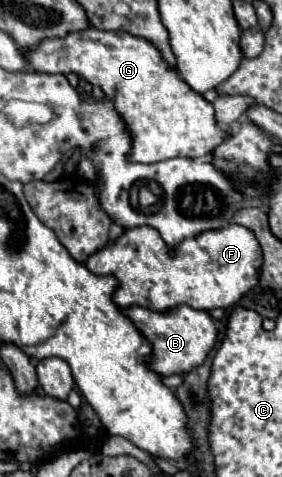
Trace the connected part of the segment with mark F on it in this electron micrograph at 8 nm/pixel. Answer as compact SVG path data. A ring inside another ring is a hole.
M227 225L223 231L203 231L195 239L183 239L179 247L175 247L175 255L167 255L167 243L159 239L159 231L153 227L131 227L131 231L123 231L115 241L109 241L103 249L89 255L85 267L97 275L113 275L119 281L119 287L113 293L113 303L119 307L141 305L155 311L165 311L177 305L189 305L193 309L229 309L233 307L249 289L257 285L257 269L261 265L261 249L255 241L255 235L241 225Z

